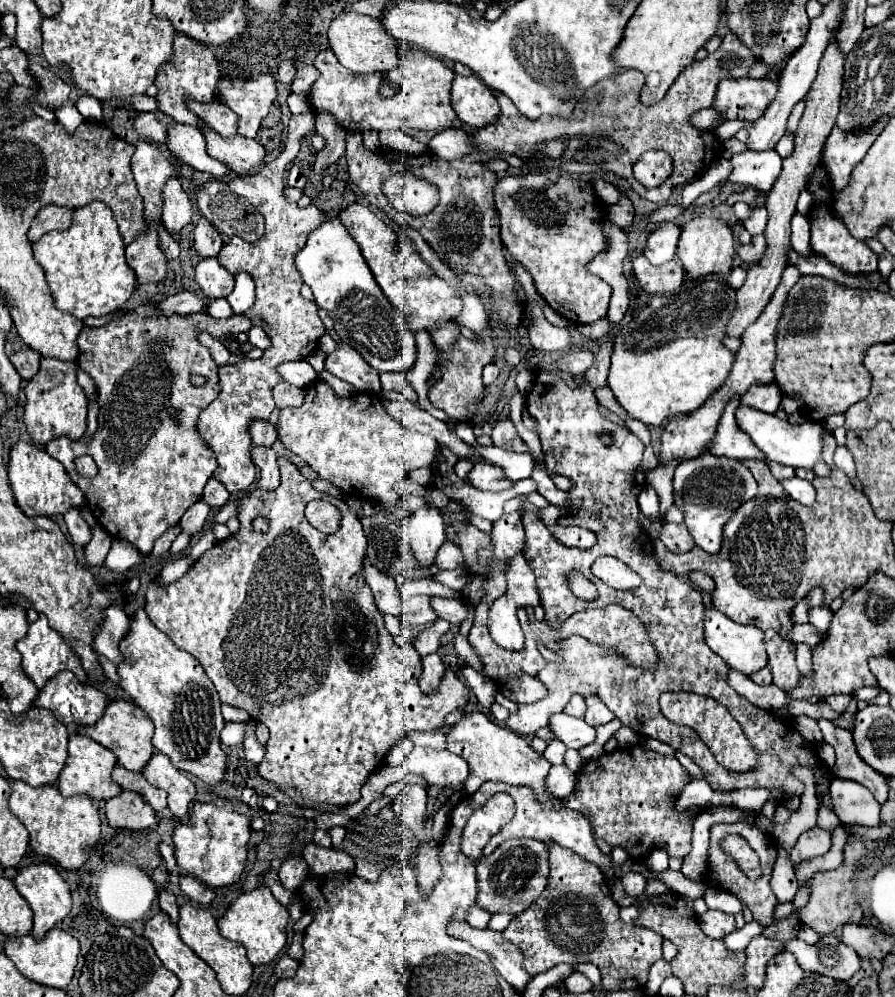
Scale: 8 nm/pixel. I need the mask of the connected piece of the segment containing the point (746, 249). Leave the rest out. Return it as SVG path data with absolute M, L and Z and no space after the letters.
M757 235L757 237L753 237L753 241L749 245L741 245L739 251L737 251L737 255L741 257L741 261L745 261L749 265L755 265L755 263L761 261L765 249L767 249L765 235Z

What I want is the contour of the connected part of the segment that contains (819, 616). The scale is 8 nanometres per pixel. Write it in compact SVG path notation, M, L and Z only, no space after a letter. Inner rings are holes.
M813 607L813 609L809 611L809 623L815 625L821 635L825 635L825 631L829 629L831 617L833 617L833 613L831 613L829 607Z

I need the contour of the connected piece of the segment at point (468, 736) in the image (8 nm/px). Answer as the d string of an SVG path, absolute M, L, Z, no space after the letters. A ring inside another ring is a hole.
M465 711L463 717L451 727L451 731L447 733L447 751L461 755L471 767L471 775L465 783L465 791L469 795L475 793L485 781L503 781L509 785L531 787L543 805L551 807L551 805L563 803L561 799L545 793L545 789L543 789L543 781L549 771L549 763L545 763L545 757L535 753L525 743L525 739L517 737L507 727L495 725L487 715L483 715L479 711Z

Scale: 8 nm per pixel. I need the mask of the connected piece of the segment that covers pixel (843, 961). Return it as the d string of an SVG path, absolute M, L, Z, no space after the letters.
M825 935L817 945L793 939L785 943L785 949L795 955L801 969L815 971L825 977L849 981L861 967L861 959L855 949L847 947L839 937Z

